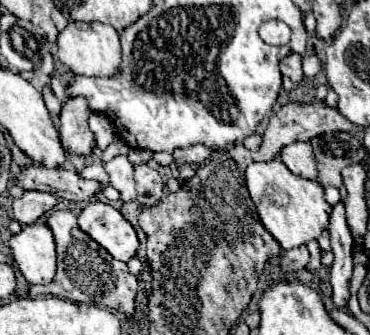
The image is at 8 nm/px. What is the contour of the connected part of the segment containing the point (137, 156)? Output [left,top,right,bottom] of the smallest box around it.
[129,149,153,165]

